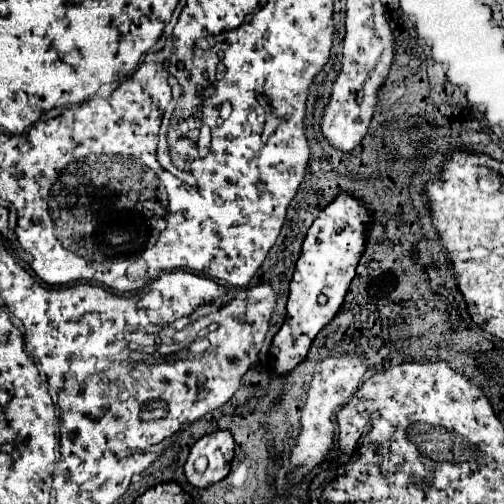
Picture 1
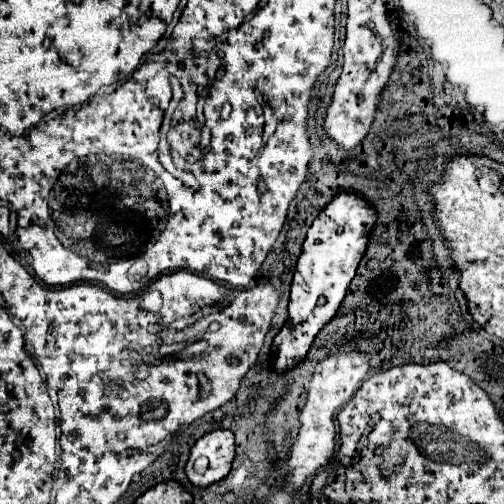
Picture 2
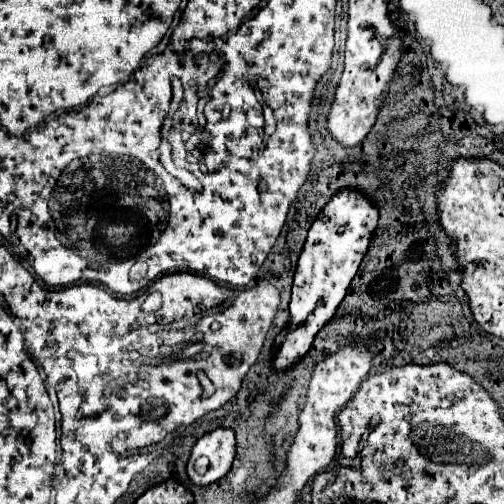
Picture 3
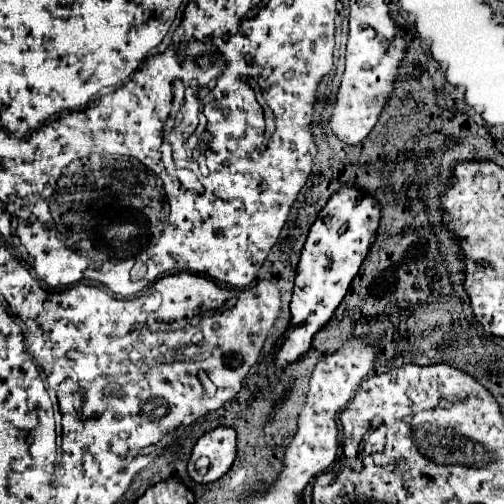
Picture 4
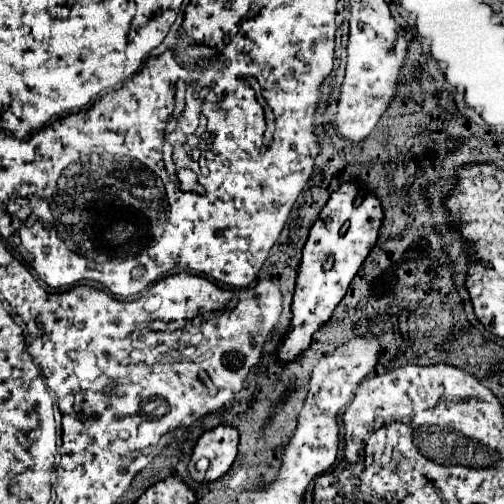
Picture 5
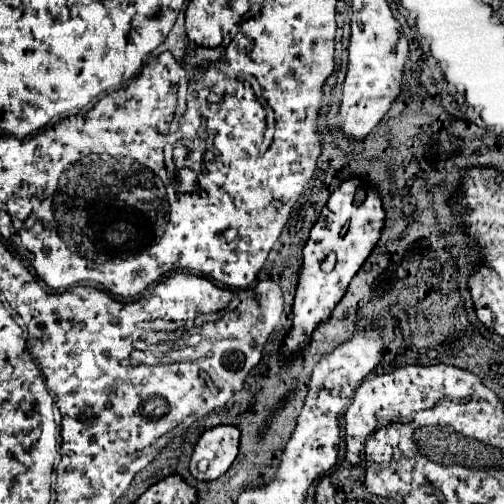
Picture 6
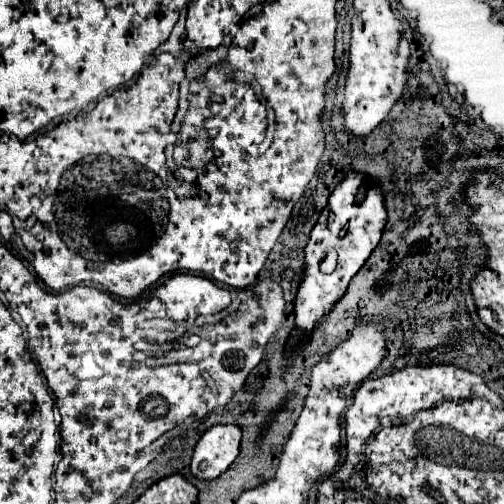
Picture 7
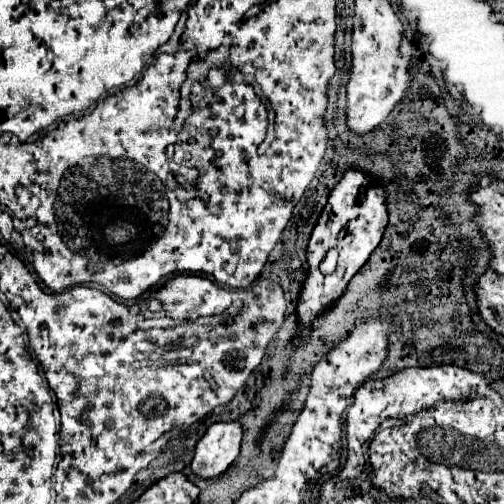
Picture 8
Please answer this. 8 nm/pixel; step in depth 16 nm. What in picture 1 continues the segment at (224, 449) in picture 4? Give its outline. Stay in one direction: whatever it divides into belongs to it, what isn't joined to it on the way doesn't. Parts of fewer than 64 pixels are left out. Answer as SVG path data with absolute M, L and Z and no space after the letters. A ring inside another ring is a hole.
M216 430L212 434L206 434L190 450L188 462L184 466L186 478L188 478L188 482L192 486L206 488L206 486L226 478L226 474L230 472L232 458L234 458L234 438L232 438L232 432ZM200 456L208 458L208 468L206 468L204 474L198 474L194 470L194 462Z

